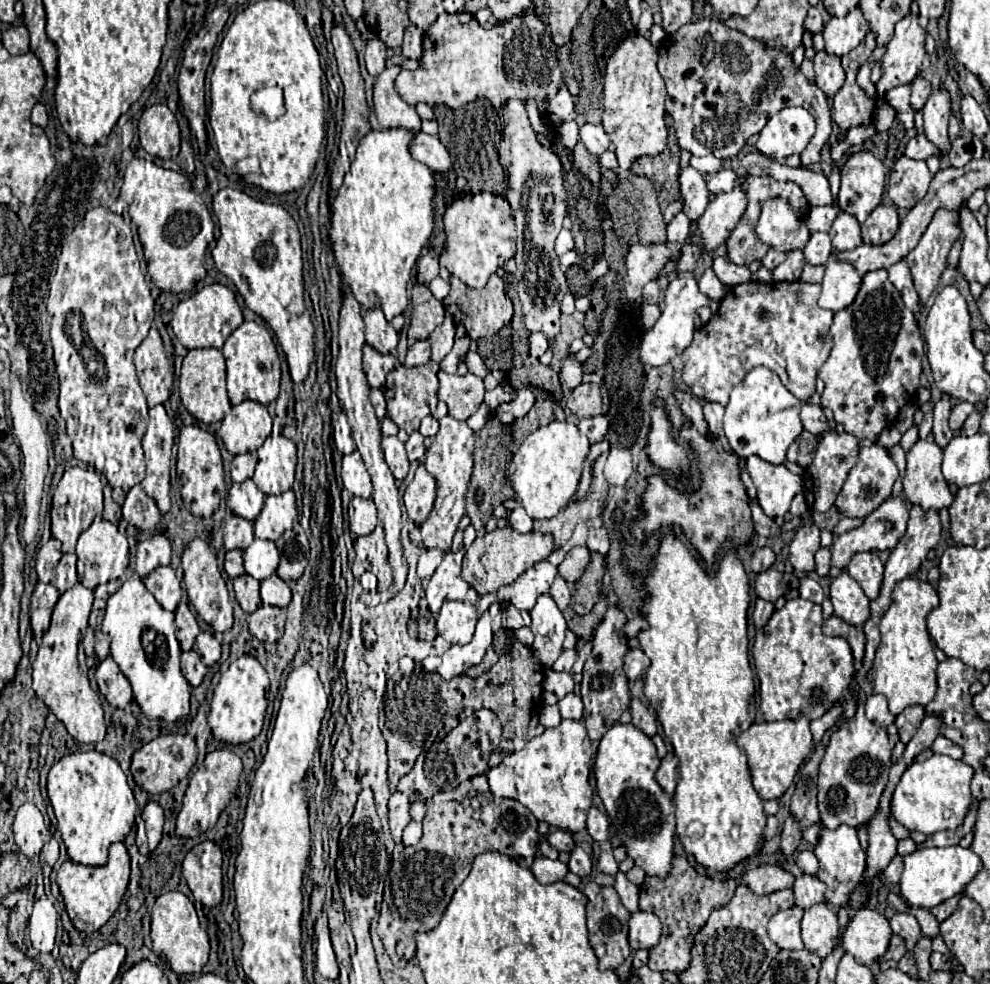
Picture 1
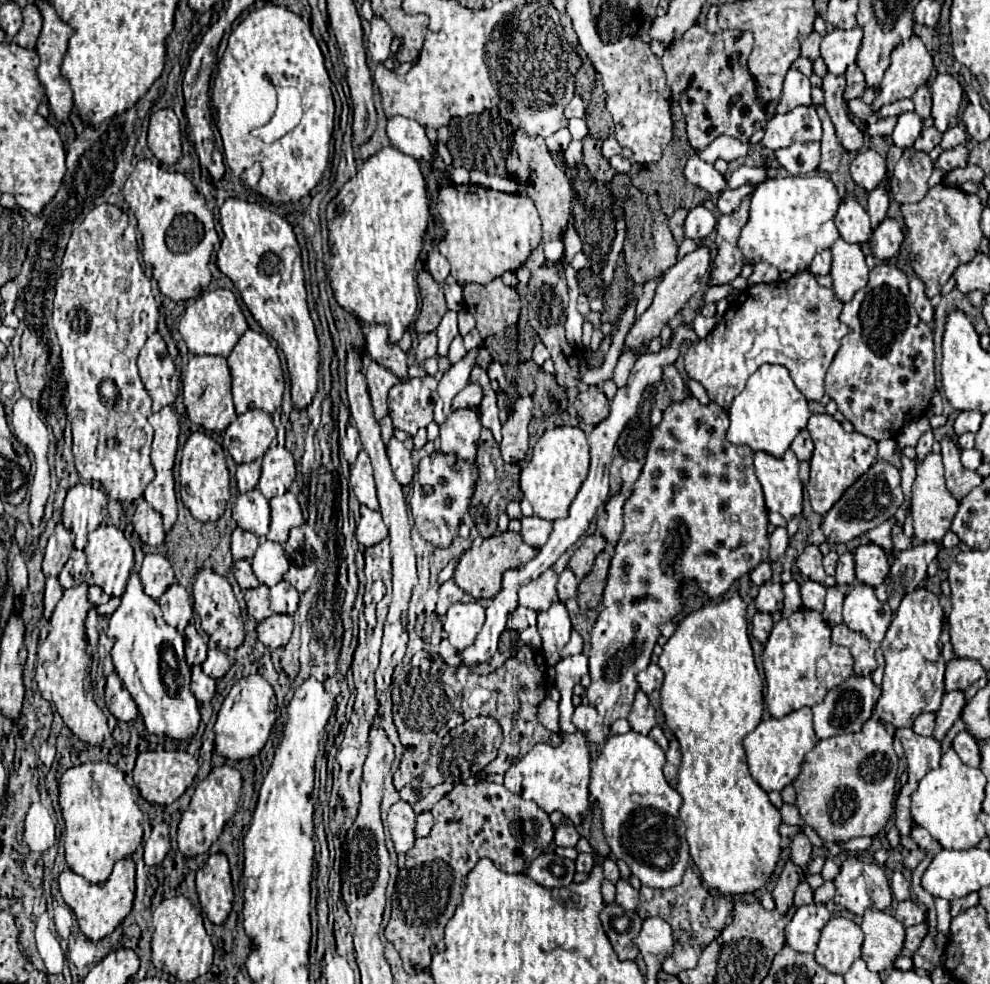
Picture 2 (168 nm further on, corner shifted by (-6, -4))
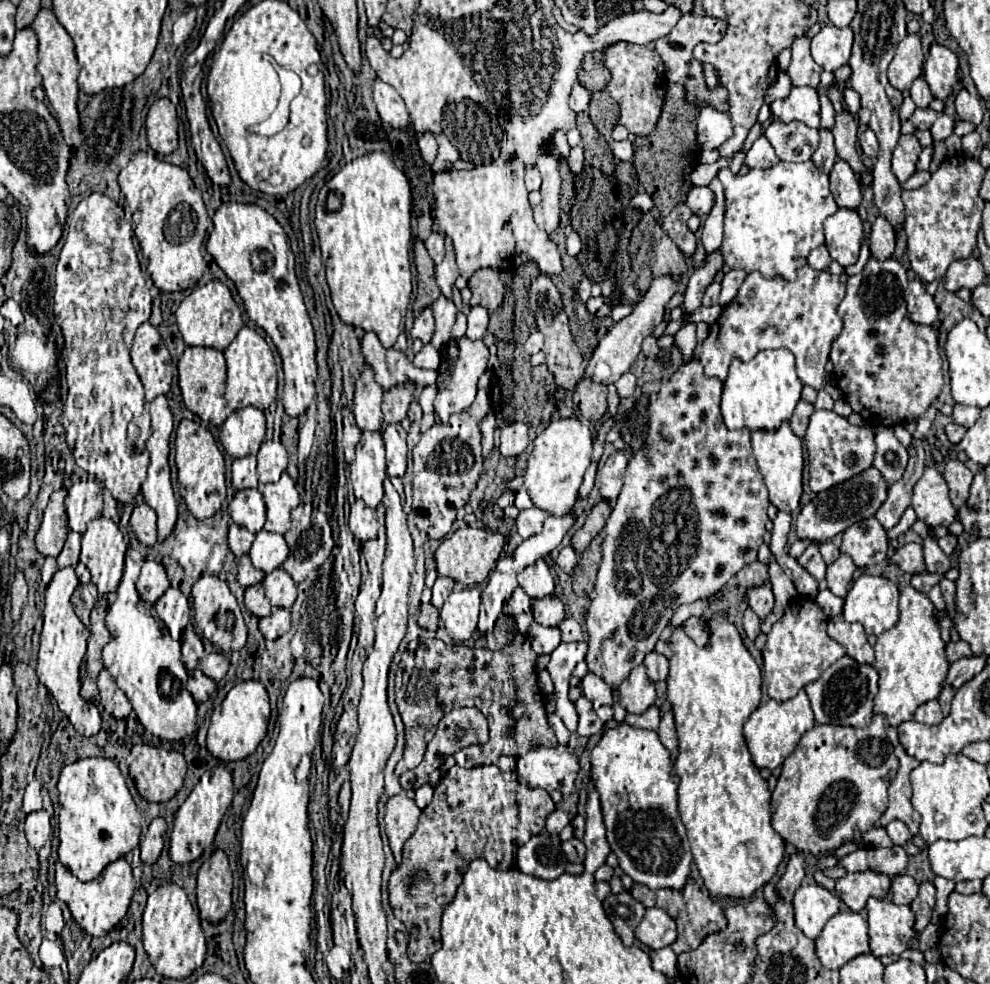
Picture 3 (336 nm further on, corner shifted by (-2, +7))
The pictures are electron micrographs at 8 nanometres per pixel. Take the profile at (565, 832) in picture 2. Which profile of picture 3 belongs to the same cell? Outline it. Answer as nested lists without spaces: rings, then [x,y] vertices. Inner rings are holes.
[[[554,810],[554,812],[548,816],[548,820],[546,820],[546,830],[548,830],[550,834],[560,834],[566,824],[570,824],[568,814],[562,812],[562,810]]]

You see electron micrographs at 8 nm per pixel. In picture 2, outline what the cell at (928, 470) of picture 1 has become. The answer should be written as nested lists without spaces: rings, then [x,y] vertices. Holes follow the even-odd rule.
[[[930,453],[922,463],[916,465],[916,481],[912,487],[912,519],[918,541],[942,541],[950,531],[950,523],[958,511],[958,501],[950,495],[944,483],[942,457]]]

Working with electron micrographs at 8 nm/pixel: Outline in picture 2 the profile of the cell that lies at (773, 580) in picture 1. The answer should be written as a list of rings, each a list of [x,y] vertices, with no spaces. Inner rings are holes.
[[[764,583],[758,591],[758,597],[756,597],[756,607],[760,613],[778,613],[782,609],[782,601],[784,601],[784,595],[782,595],[782,585],[780,583]]]

